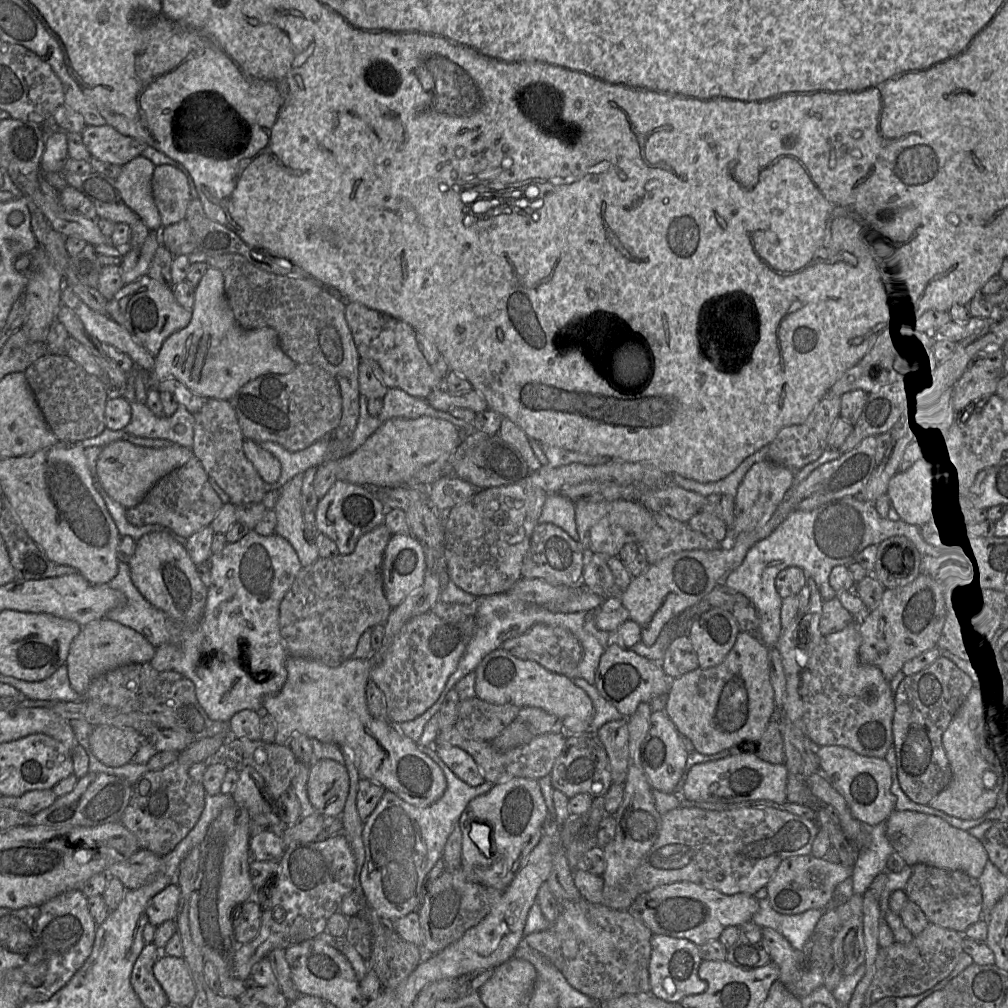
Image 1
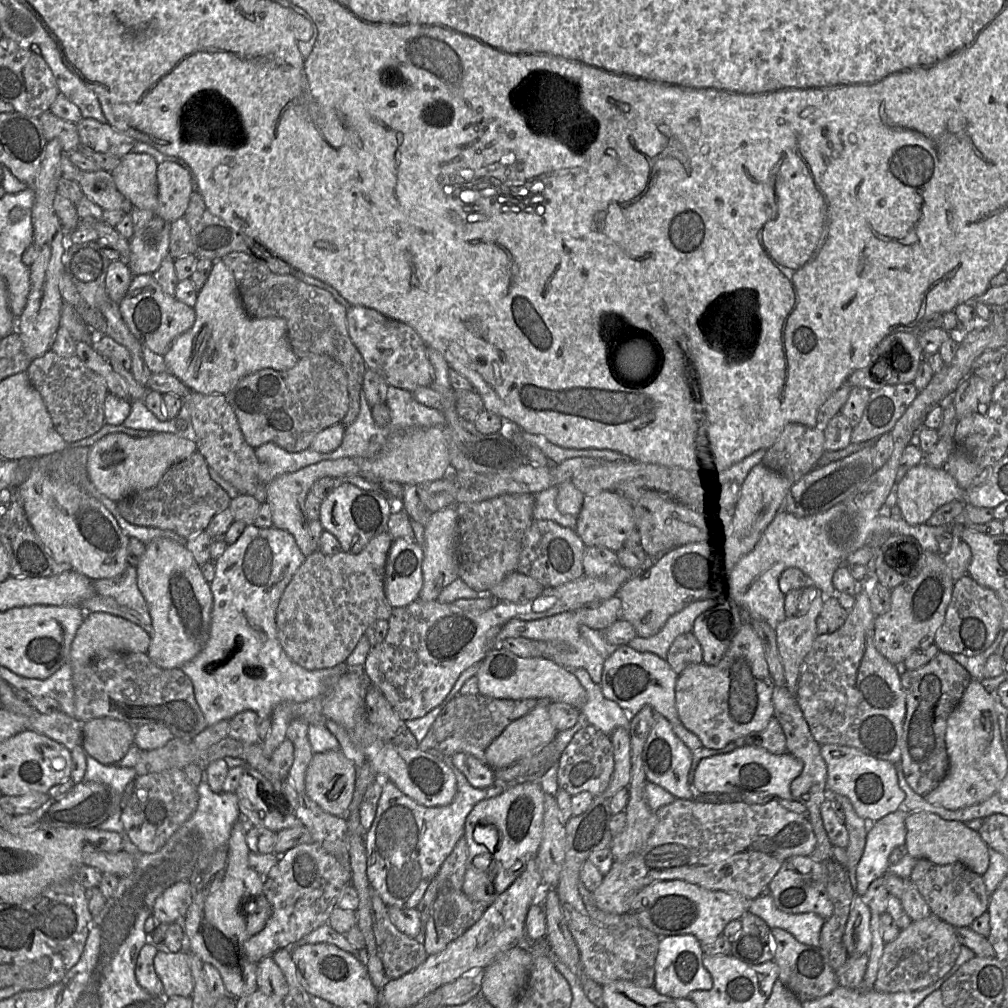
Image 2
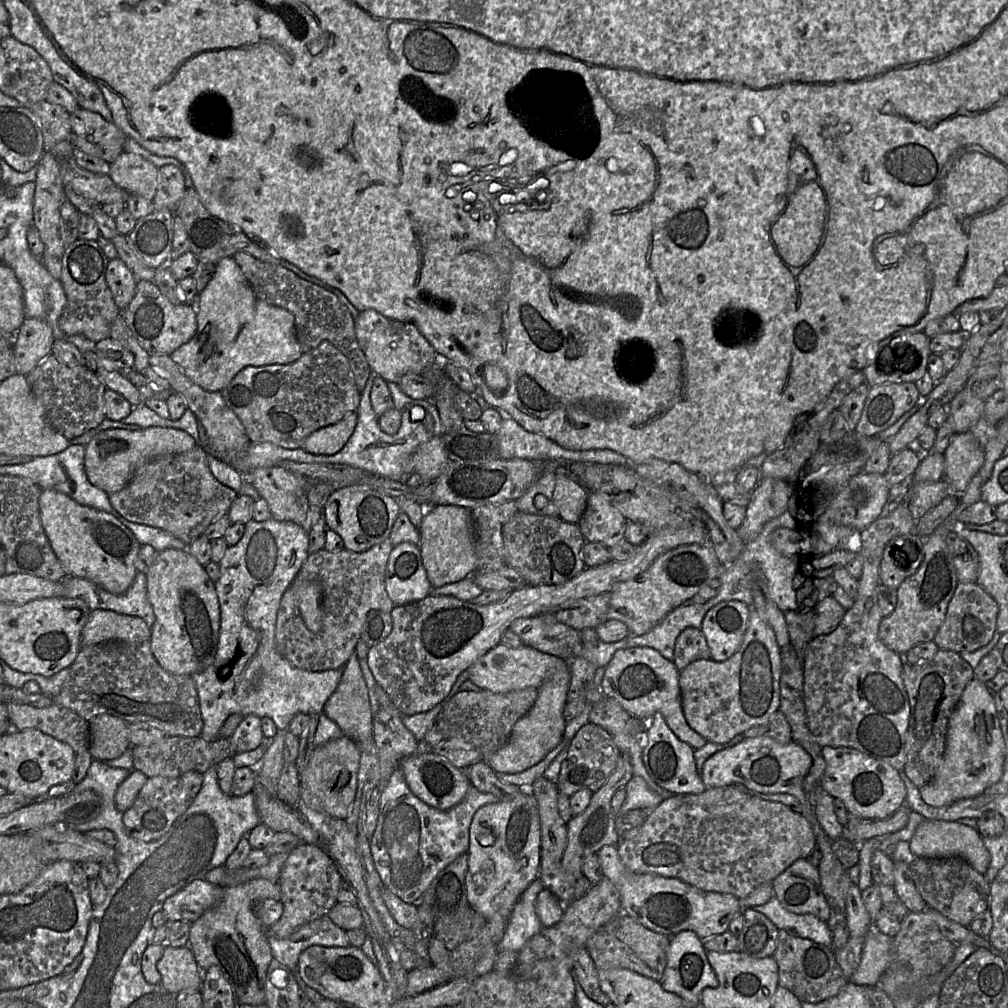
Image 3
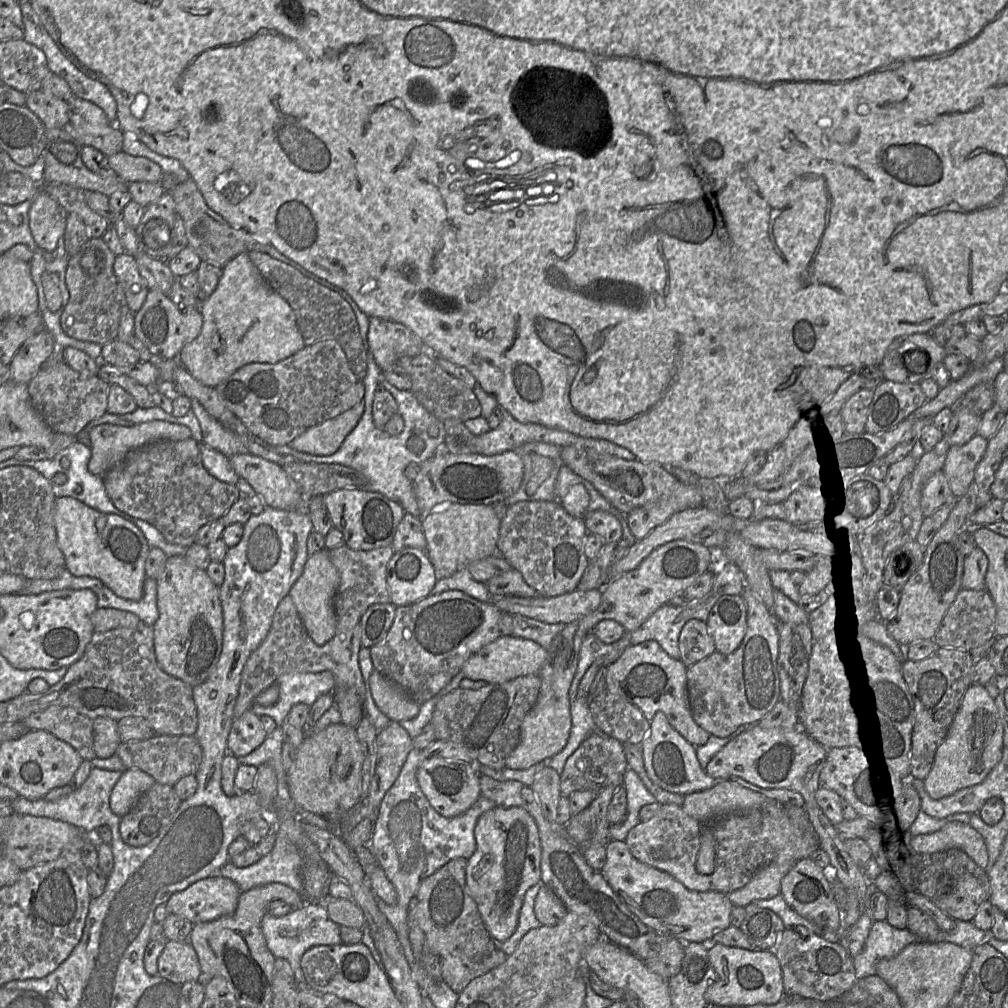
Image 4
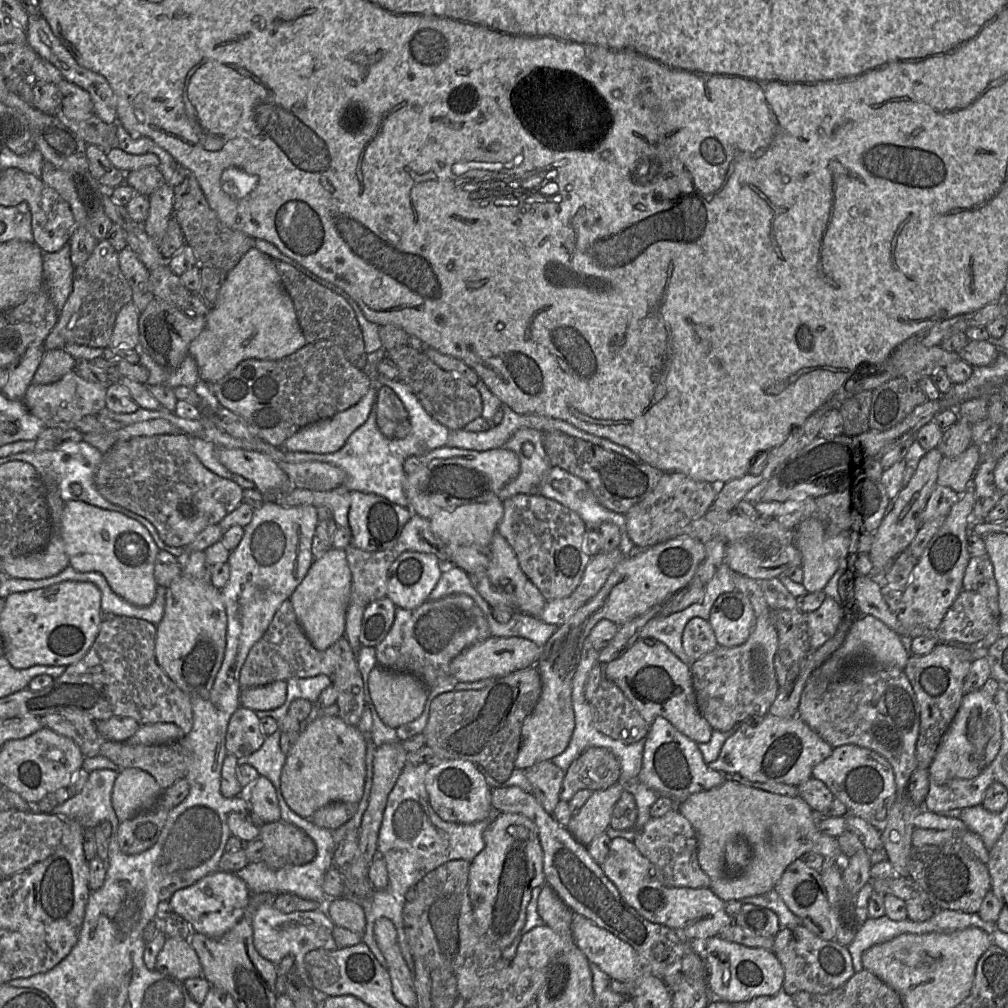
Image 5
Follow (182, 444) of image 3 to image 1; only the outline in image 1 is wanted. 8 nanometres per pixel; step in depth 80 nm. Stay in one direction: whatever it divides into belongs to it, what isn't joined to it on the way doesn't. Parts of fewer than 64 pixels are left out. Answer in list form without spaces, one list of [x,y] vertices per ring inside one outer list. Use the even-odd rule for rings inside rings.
[[[118,440],[103,447],[97,459],[96,473],[101,488],[127,509],[139,504],[160,478],[184,465],[192,456],[192,448],[178,444],[148,448]]]

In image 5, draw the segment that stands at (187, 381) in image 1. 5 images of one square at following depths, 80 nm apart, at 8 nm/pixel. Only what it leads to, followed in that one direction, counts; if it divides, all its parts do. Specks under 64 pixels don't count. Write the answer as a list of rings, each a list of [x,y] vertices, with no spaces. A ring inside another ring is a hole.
[[[257,248],[249,250],[240,260],[240,262],[229,272],[227,272],[226,280],[220,288],[216,303],[207,313],[206,325],[197,338],[195,338],[189,346],[188,355],[192,356],[197,364],[200,380],[209,384],[214,384],[225,375],[231,372],[240,362],[245,359],[255,358],[259,360],[277,360],[286,357],[307,344],[306,338],[299,324],[298,316],[294,307],[294,303],[282,285],[280,275],[276,269],[273,259],[267,254],[261,252]]]

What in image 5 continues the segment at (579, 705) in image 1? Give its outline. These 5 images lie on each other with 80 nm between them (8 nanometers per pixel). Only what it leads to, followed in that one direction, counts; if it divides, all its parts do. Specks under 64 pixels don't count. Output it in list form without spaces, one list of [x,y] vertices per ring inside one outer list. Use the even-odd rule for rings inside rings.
[[[490,636],[457,655],[450,663],[450,674],[459,682],[475,682],[486,678],[501,678],[517,670],[535,666],[543,648],[522,637]]]

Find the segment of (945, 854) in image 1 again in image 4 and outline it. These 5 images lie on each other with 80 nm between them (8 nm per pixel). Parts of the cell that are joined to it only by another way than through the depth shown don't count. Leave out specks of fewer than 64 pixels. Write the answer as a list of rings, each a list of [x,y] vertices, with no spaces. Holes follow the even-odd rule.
[[[947,821],[939,830],[910,837],[910,851],[935,853],[951,848],[964,851],[980,868],[986,870],[988,852],[983,837],[967,823]]]

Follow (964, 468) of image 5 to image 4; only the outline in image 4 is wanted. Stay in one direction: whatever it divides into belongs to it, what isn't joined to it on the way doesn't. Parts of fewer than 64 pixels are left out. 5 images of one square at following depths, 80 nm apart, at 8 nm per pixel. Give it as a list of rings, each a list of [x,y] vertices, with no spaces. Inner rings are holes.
[[[976,434],[967,443],[949,448],[942,471],[956,498],[964,495],[973,482],[975,469],[985,453],[987,443],[988,439]]]

